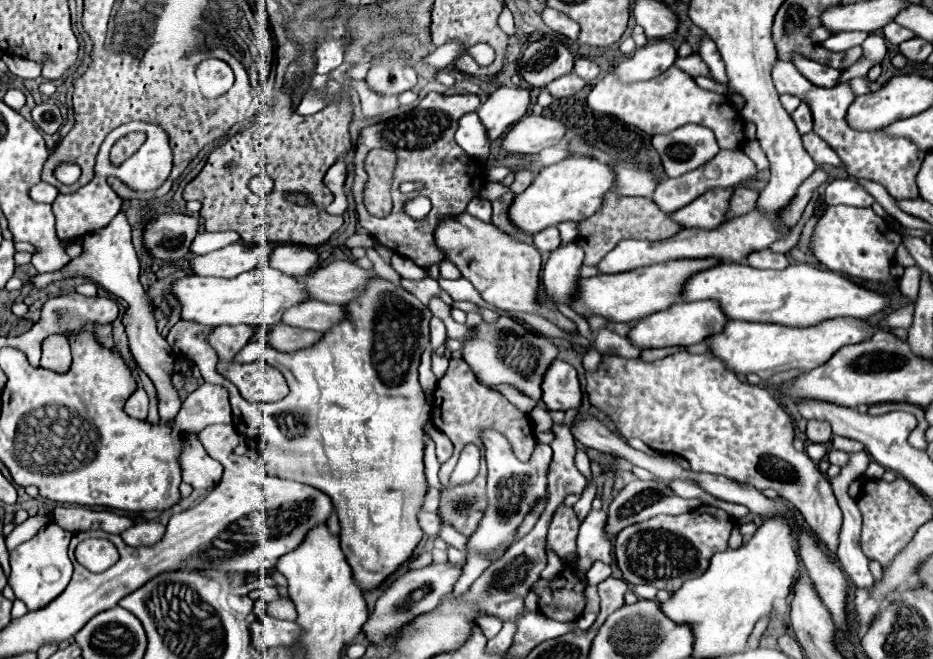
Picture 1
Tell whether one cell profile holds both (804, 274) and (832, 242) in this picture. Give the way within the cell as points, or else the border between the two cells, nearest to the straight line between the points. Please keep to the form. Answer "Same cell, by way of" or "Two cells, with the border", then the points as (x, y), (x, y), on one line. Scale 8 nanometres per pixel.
Two cells, with the border (820, 266), (827, 270), (834, 271), (834, 273), (842, 274), (844, 275), (844, 277), (850, 278), (851, 280), (857, 282)

